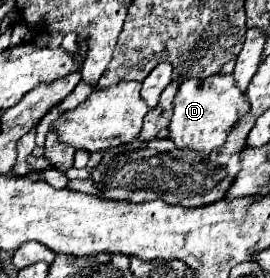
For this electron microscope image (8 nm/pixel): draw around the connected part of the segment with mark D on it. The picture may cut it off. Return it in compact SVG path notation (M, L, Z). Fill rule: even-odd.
M212 75L206 79L186 79L180 83L178 93L174 97L174 111L168 125L168 139L176 143L178 149L192 149L200 155L208 155L216 147L220 147L230 133L230 129L238 123L242 111L248 111L246 95L234 85L232 75Z

